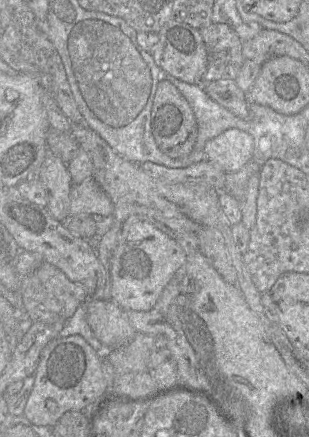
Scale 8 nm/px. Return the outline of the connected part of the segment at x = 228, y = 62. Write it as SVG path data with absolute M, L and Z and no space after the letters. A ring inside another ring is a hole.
M211 23L199 29L207 52L207 68L202 86L215 80L235 80L243 62L243 41L235 29L221 23Z

